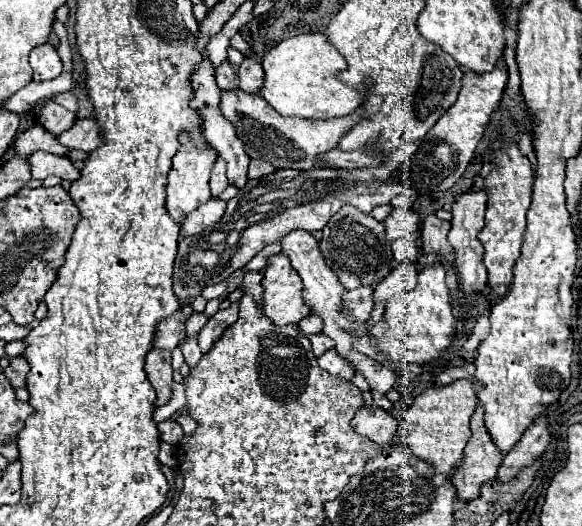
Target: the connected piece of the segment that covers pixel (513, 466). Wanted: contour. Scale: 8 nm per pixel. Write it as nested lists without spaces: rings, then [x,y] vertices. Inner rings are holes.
[[[538,418],[532,426],[526,428],[518,444],[504,456],[504,462],[498,468],[500,482],[514,482],[518,472],[526,466],[532,466],[534,460],[546,450],[550,442],[550,432],[546,430],[546,418]]]

